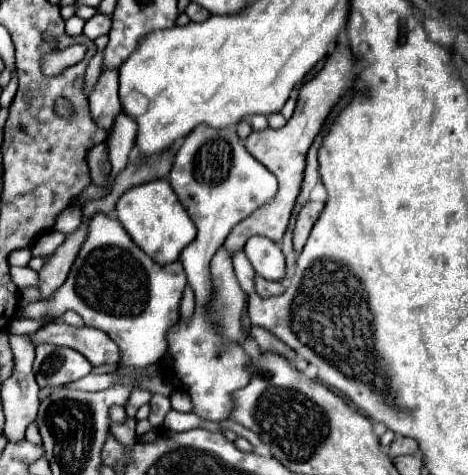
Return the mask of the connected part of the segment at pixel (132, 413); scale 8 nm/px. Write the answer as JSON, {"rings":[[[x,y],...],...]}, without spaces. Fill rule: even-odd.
{"rings":[[[136,389],[136,391],[132,391],[130,393],[130,399],[128,399],[128,403],[126,403],[126,411],[128,411],[128,417],[136,417],[136,411],[138,411],[138,407],[140,405],[144,405],[144,403],[150,403],[150,399],[152,399],[152,393],[150,391],[140,391],[140,389]]]}

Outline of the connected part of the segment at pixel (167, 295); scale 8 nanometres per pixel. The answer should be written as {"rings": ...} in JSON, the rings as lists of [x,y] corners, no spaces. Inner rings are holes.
{"rings":[[[94,215],[90,219],[88,237],[68,273],[64,285],[48,297],[48,301],[28,303],[24,313],[18,317],[42,319],[46,315],[64,315],[66,311],[76,311],[86,325],[102,329],[120,347],[122,367],[148,369],[158,363],[168,351],[168,329],[180,317],[182,291],[186,287],[186,273],[180,261],[170,265],[156,265],[148,255],[144,255],[134,241],[128,237],[120,221],[112,217]],[[120,287],[120,301],[110,301],[112,291]]]}

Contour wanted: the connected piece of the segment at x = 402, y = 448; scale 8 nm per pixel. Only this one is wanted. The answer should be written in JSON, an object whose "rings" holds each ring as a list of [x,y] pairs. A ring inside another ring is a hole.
{"rings":[[[394,437],[392,445],[390,445],[390,457],[398,457],[398,455],[418,455],[420,457],[420,451],[418,451],[418,443],[410,437]]]}

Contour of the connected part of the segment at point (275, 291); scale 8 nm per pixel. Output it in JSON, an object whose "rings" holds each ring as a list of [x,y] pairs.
{"rings":[[[256,277],[256,293],[266,299],[266,297],[274,297],[280,295],[284,291],[284,285],[278,281],[266,281],[262,277]]]}

